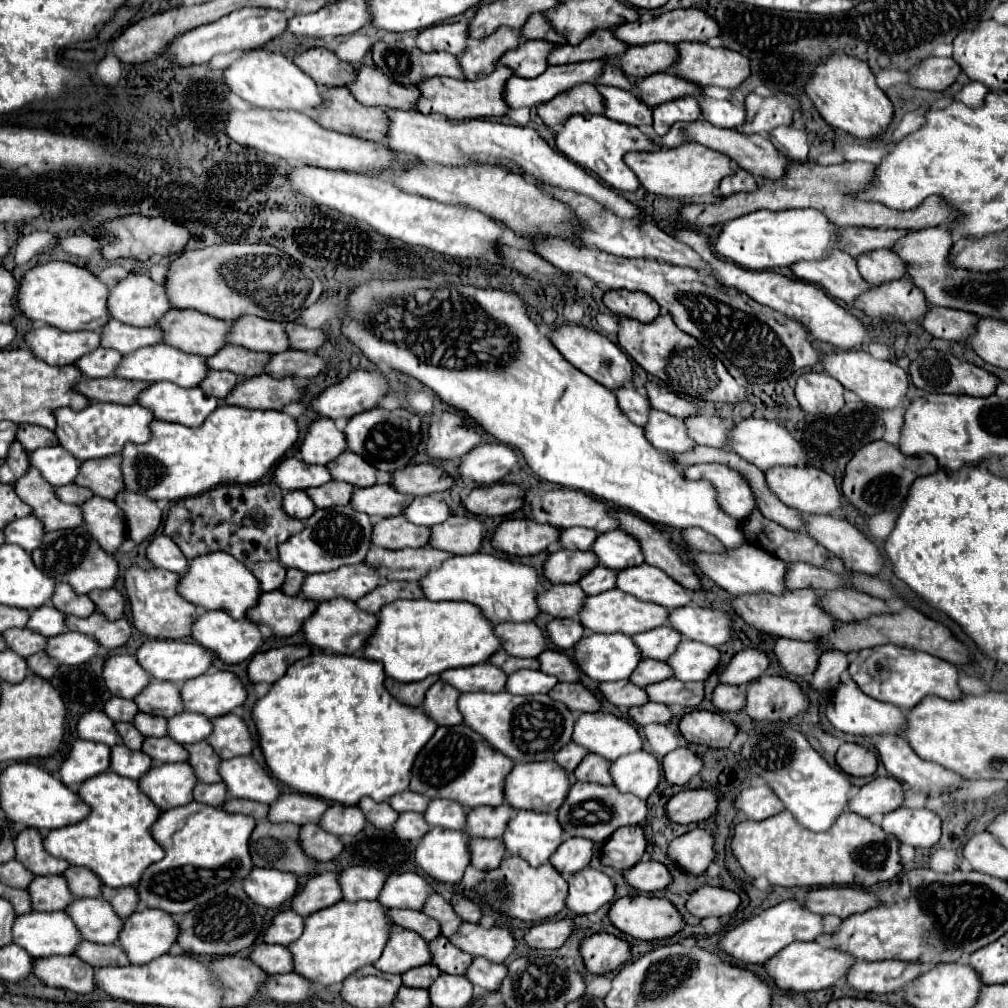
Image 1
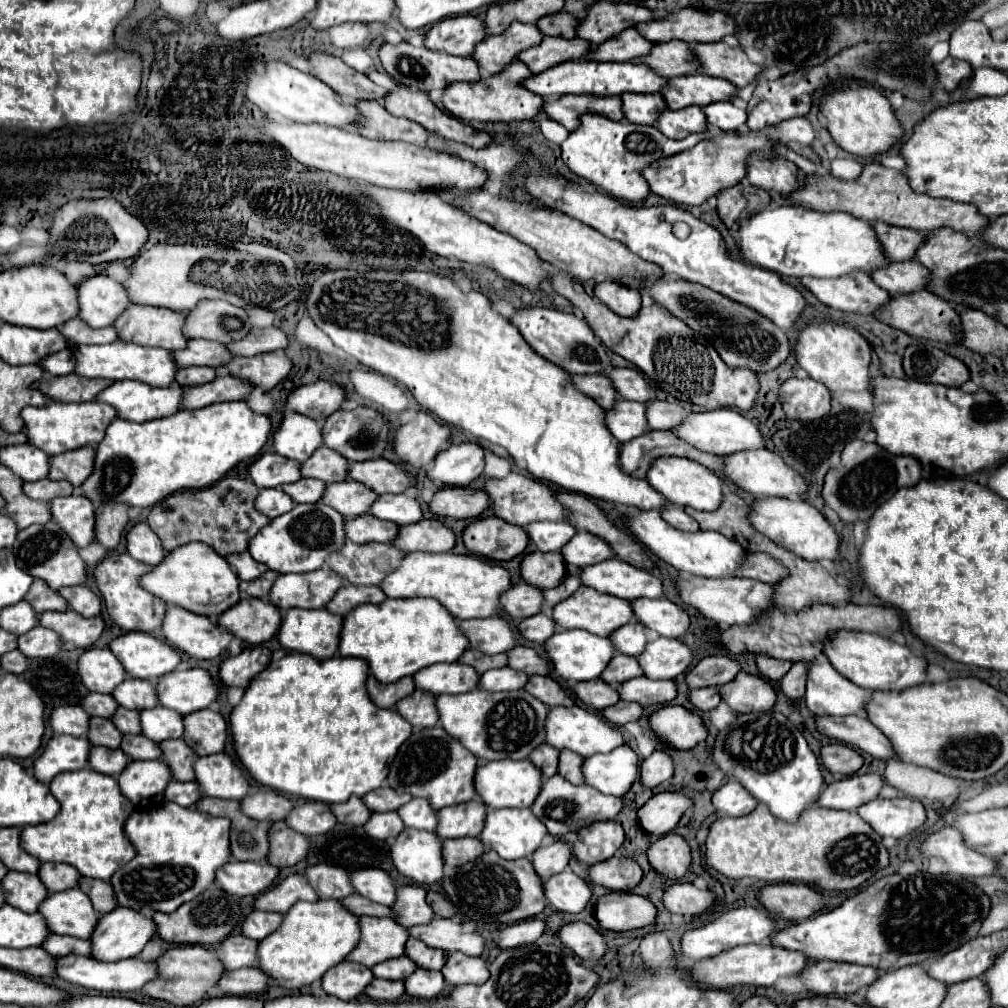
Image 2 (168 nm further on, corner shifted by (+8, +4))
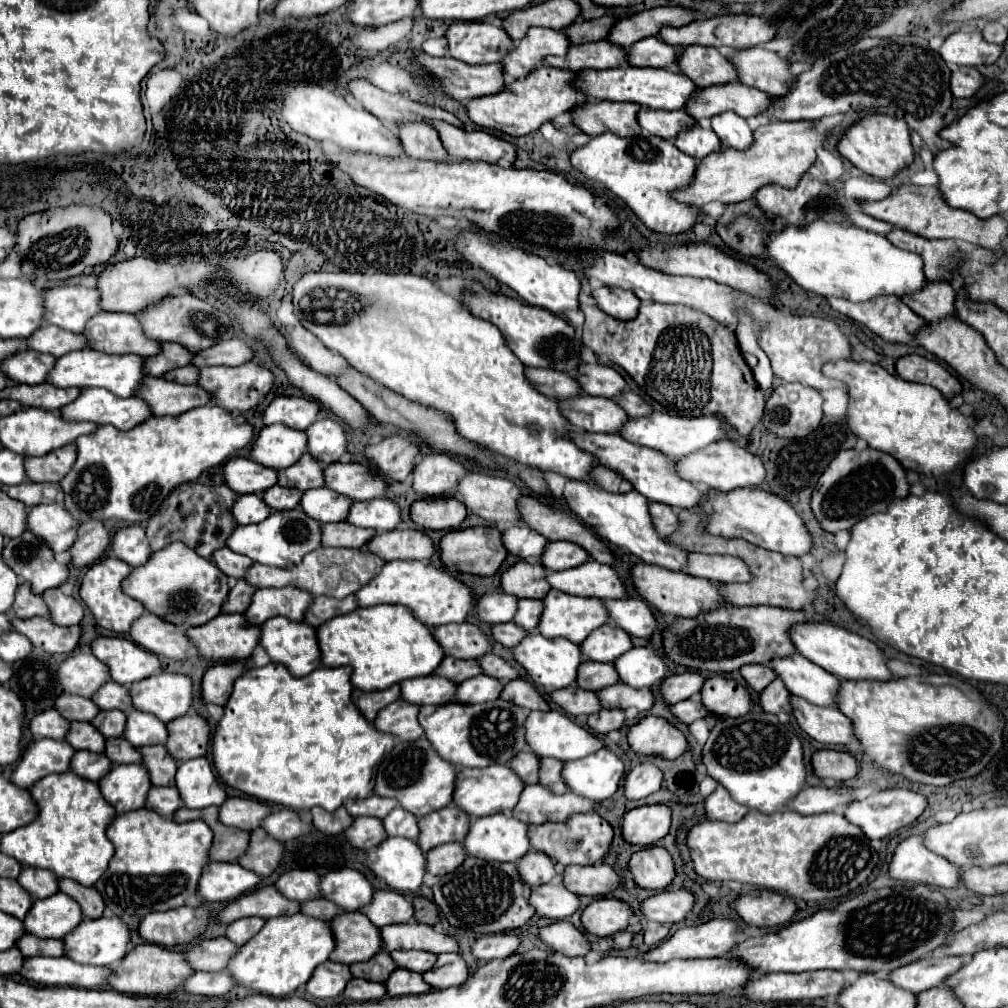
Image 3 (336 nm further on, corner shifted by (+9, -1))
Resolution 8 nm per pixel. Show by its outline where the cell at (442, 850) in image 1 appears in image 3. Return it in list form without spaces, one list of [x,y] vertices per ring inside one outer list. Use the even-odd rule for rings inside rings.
[[[386,838],[368,854],[368,868],[392,890],[412,894],[424,882],[426,854],[416,840]]]

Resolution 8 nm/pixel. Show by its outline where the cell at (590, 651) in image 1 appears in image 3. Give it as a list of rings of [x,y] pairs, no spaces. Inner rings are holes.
[[[532,632],[528,638],[524,638],[524,642],[512,648],[512,654],[518,660],[518,664],[526,668],[532,682],[544,688],[572,686],[578,678],[578,668],[584,662],[584,654],[578,644],[570,642],[568,638],[544,638],[538,632]]]

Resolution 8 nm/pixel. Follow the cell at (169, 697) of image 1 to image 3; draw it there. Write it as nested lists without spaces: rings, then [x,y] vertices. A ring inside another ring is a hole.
[[[106,682],[94,696],[92,700],[100,706],[100,710],[122,710],[130,712],[132,706],[132,696],[126,686],[120,686],[118,682]]]

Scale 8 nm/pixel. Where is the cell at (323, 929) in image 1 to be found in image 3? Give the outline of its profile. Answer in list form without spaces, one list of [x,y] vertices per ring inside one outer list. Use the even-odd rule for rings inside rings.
[[[302,912],[294,916],[278,916],[266,920],[264,928],[252,938],[252,942],[246,942],[238,950],[228,968],[240,986],[266,996],[288,996],[312,978],[316,966],[324,964],[334,948],[336,942],[330,922],[310,918]]]

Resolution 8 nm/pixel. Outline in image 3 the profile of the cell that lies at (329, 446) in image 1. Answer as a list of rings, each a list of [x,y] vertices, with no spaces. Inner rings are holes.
[[[284,424],[264,426],[252,448],[256,462],[282,470],[296,464],[308,448],[308,436],[302,430],[288,428]]]

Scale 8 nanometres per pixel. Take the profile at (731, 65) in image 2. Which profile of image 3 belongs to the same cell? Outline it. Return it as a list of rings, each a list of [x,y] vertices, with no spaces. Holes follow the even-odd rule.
[[[764,48],[736,50],[728,60],[736,68],[742,84],[762,90],[770,96],[784,94],[784,90],[788,90],[788,82],[794,78],[786,68],[786,60]]]

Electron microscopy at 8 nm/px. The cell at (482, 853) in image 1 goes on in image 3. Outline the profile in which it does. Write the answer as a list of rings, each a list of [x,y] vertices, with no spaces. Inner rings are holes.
[[[458,842],[444,844],[444,846],[436,846],[432,852],[426,852],[426,858],[428,858],[428,872],[436,876],[444,876],[456,870],[464,862],[466,850]]]

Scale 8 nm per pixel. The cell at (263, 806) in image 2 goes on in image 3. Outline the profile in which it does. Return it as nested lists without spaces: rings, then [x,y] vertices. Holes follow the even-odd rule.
[[[228,798],[228,802],[220,806],[220,822],[252,832],[260,828],[262,820],[270,812],[272,810],[266,802],[260,802],[254,798]]]

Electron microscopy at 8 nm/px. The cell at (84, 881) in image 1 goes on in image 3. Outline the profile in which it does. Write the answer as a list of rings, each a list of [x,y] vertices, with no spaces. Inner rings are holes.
[[[24,868],[22,874],[18,876],[18,882],[36,898],[48,898],[58,892],[58,880],[56,874],[52,874],[52,870]]]

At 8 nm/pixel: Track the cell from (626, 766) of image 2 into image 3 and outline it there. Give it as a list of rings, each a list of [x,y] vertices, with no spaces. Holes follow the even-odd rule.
[[[610,750],[564,764],[564,780],[570,792],[594,798],[594,802],[608,800],[620,788],[622,776],[624,762]]]

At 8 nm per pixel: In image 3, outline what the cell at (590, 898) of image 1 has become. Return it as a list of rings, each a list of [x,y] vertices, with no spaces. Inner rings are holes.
[[[554,880],[544,886],[536,886],[532,890],[530,904],[536,908],[538,916],[562,920],[580,908],[580,896],[572,894],[560,880]]]

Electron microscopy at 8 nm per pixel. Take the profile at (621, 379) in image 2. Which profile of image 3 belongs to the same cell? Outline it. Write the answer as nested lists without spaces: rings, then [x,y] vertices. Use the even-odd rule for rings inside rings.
[[[584,364],[578,370],[578,382],[582,390],[590,396],[604,396],[604,398],[618,398],[620,392],[626,390],[626,380],[610,366],[602,364]]]

